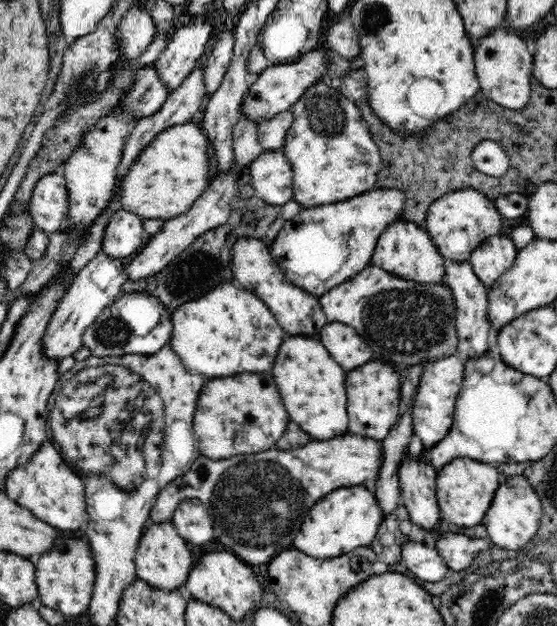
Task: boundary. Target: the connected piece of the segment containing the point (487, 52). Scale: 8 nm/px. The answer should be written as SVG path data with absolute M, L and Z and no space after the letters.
M499 26L479 39L474 47L474 65L480 90L485 96L509 110L521 110L529 104L533 81L533 54L527 49L525 37L505 26Z

